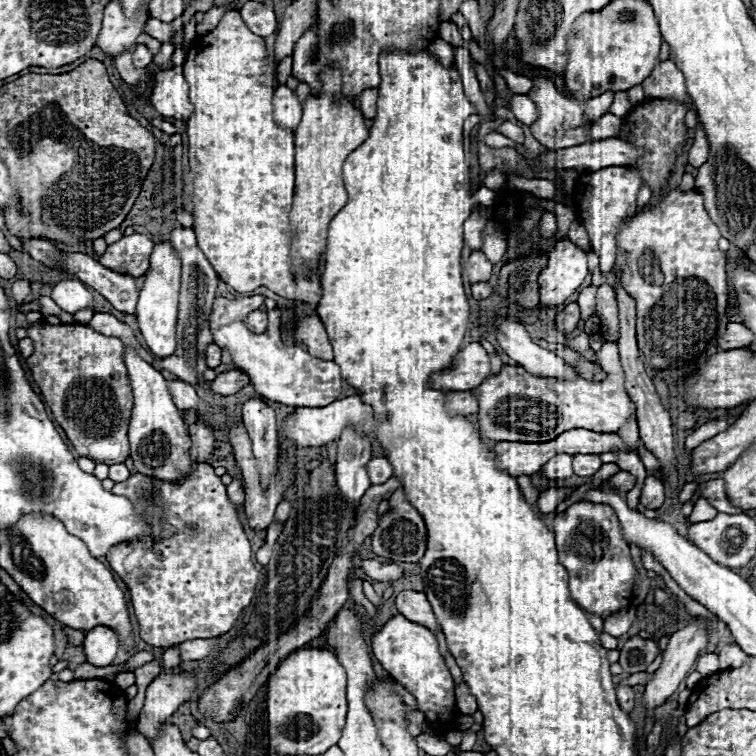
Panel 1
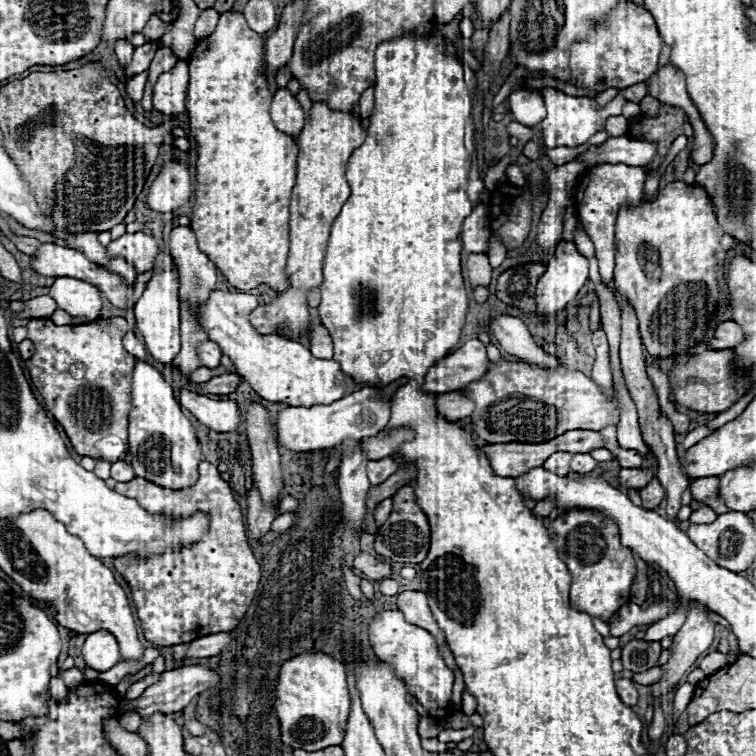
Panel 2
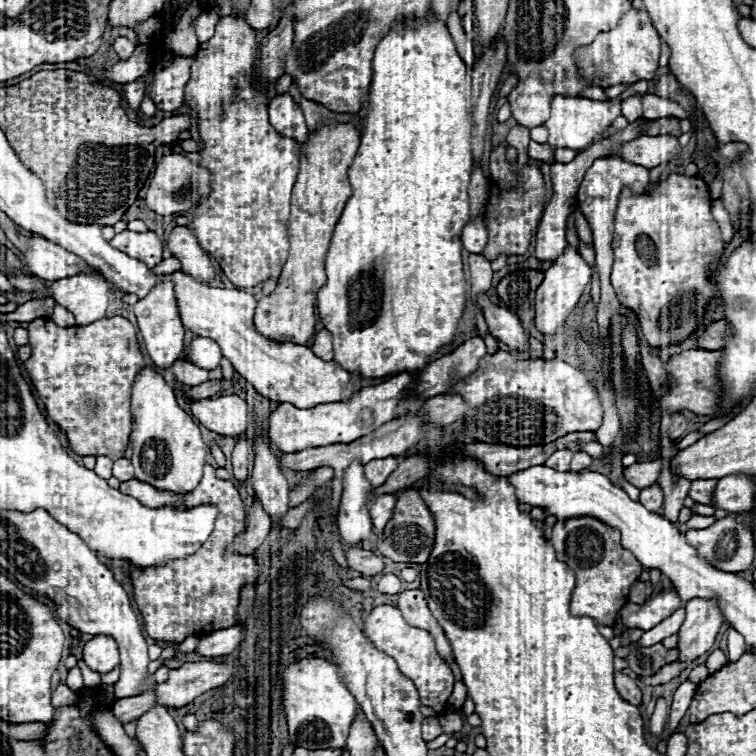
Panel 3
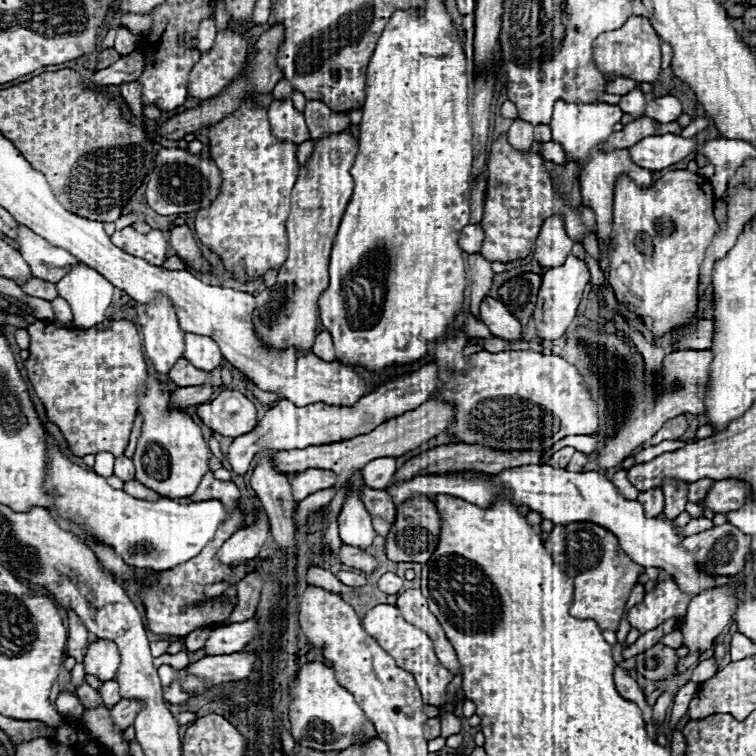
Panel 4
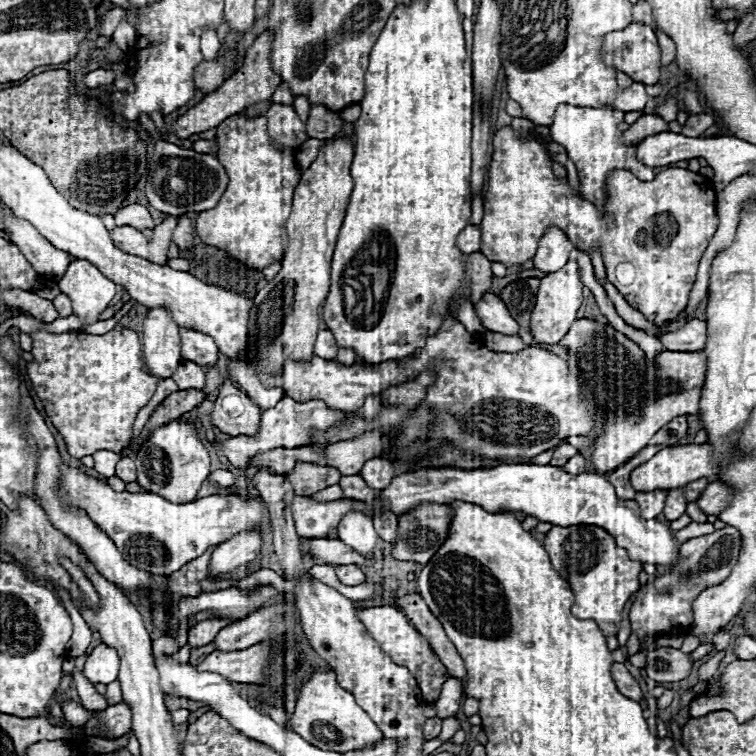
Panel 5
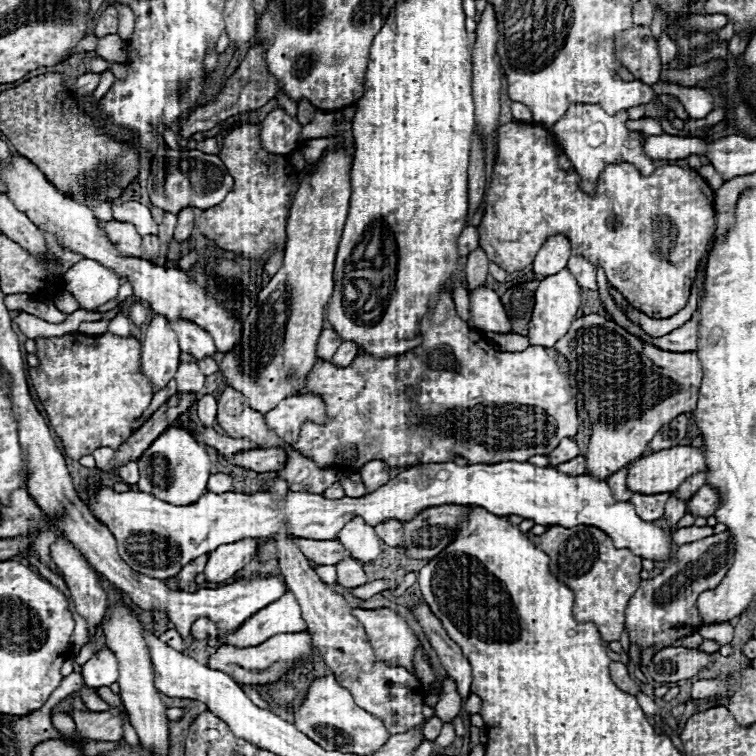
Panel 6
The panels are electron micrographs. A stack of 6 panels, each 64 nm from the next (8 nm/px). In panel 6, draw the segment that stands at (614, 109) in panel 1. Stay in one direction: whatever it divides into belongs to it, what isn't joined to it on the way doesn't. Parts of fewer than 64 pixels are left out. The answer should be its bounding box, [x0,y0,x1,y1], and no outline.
[552,104,654,194]

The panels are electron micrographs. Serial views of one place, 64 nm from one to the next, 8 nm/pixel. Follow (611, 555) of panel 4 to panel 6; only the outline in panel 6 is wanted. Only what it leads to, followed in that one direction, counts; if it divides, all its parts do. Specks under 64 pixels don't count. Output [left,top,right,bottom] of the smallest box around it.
[540,526,642,642]

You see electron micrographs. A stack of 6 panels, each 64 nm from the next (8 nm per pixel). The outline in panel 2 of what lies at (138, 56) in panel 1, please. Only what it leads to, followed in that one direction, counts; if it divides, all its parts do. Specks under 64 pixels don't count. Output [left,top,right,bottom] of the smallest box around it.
[124,46,154,76]

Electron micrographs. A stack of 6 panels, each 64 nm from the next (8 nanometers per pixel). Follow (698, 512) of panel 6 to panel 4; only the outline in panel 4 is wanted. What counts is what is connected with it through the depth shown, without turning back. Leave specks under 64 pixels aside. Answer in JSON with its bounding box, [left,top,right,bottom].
[702,480,750,514]

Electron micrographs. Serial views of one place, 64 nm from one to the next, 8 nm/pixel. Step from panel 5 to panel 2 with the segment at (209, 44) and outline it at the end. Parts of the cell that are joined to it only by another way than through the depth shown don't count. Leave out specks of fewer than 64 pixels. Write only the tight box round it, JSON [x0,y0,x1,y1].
[194,8,220,40]

